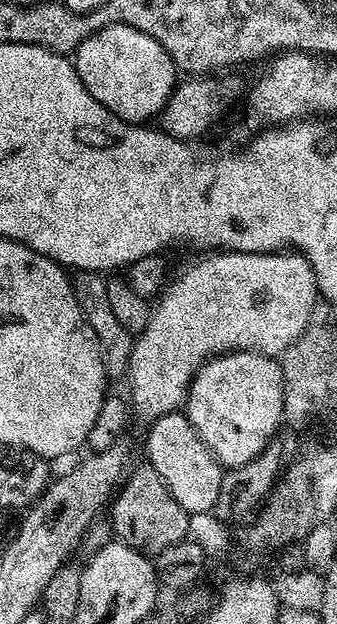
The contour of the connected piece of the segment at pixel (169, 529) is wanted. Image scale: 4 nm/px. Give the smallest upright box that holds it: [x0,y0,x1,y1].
[109,465,192,557]

